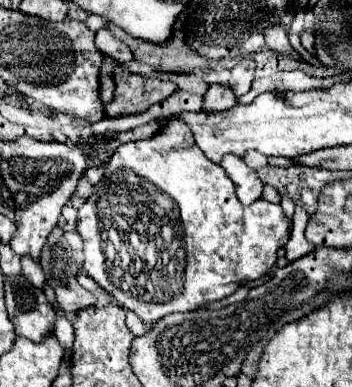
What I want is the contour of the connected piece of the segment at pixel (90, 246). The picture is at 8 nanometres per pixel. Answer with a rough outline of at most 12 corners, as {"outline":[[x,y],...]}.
{"outline":[[180,117],[118,147],[82,267],[146,325],[264,277],[292,221],[242,205]]}

